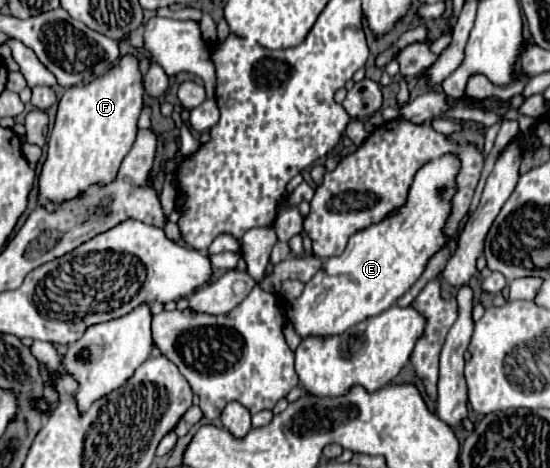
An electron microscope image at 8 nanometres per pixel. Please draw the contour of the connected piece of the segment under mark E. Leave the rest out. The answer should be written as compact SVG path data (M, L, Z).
M453 154L427 162L415 174L407 204L401 210L393 212L383 222L353 234L341 256L323 262L315 278L305 284L303 294L287 304L287 318L301 338L343 334L357 322L393 306L395 300L417 282L427 260L447 242L443 226L451 212L449 200L455 192L457 172L459 160Z

